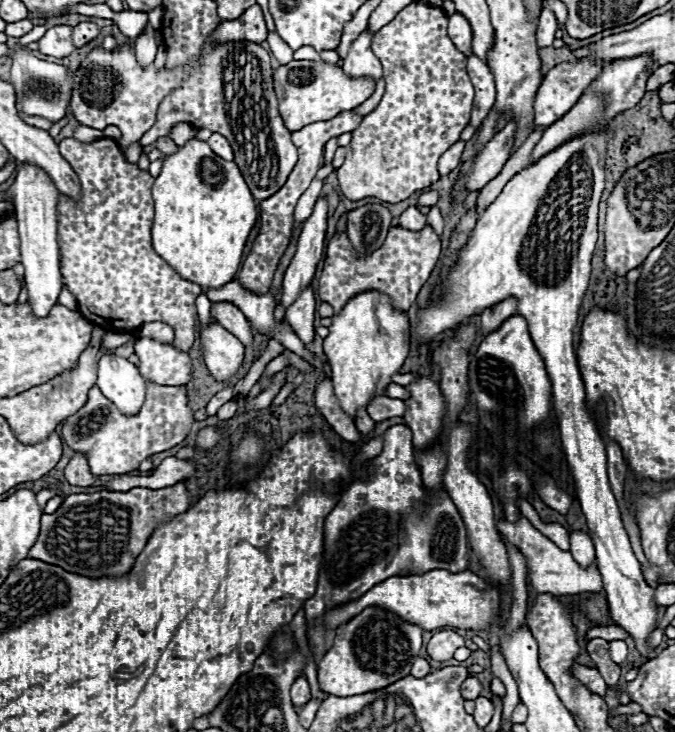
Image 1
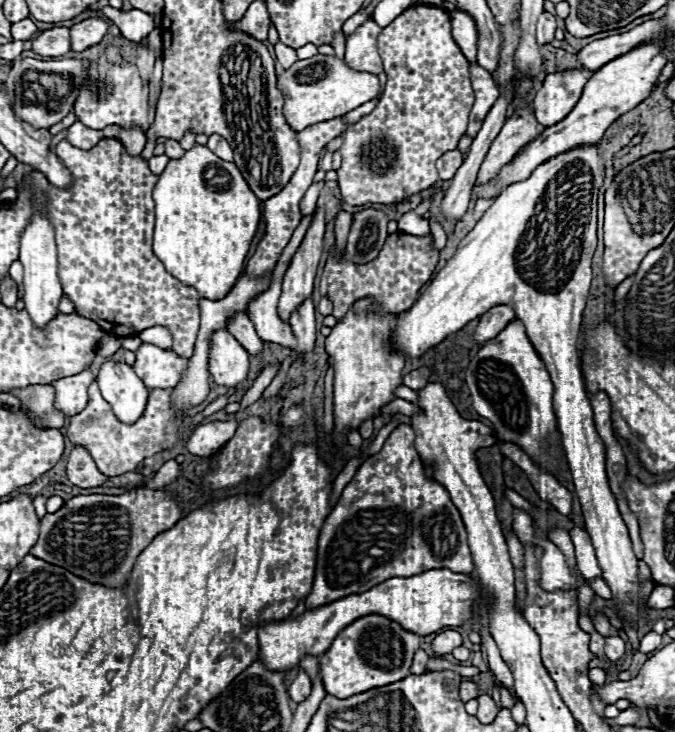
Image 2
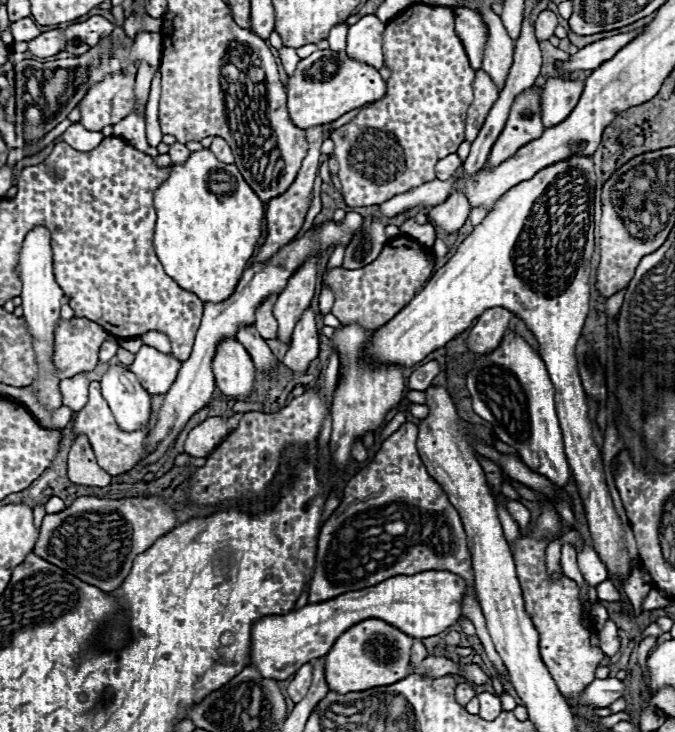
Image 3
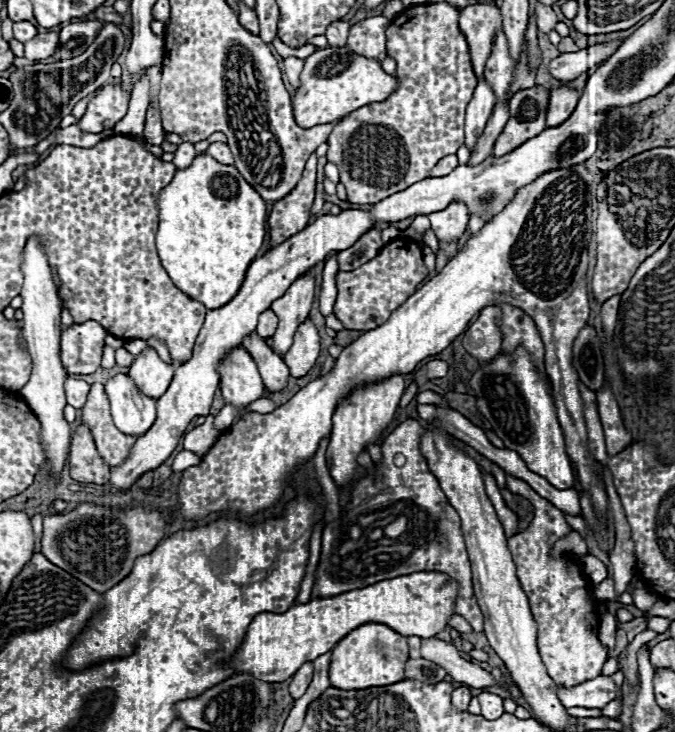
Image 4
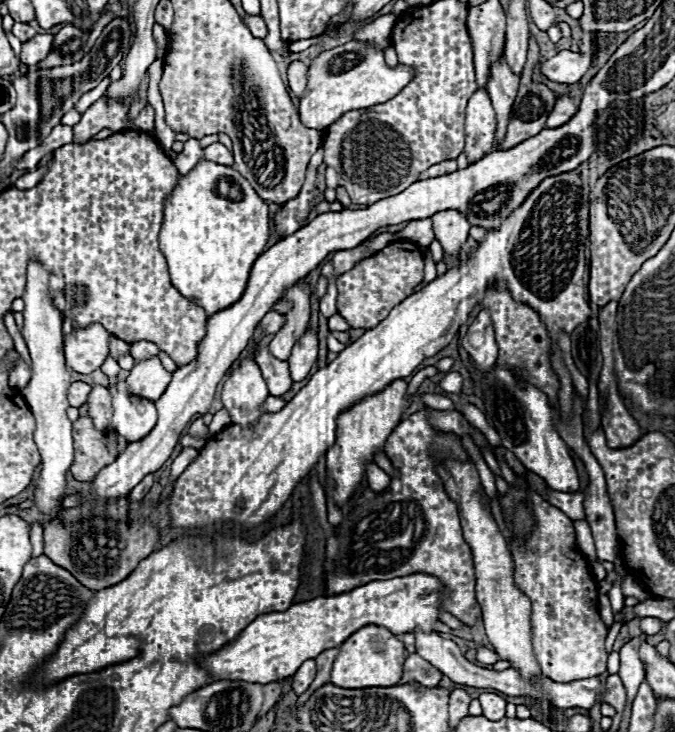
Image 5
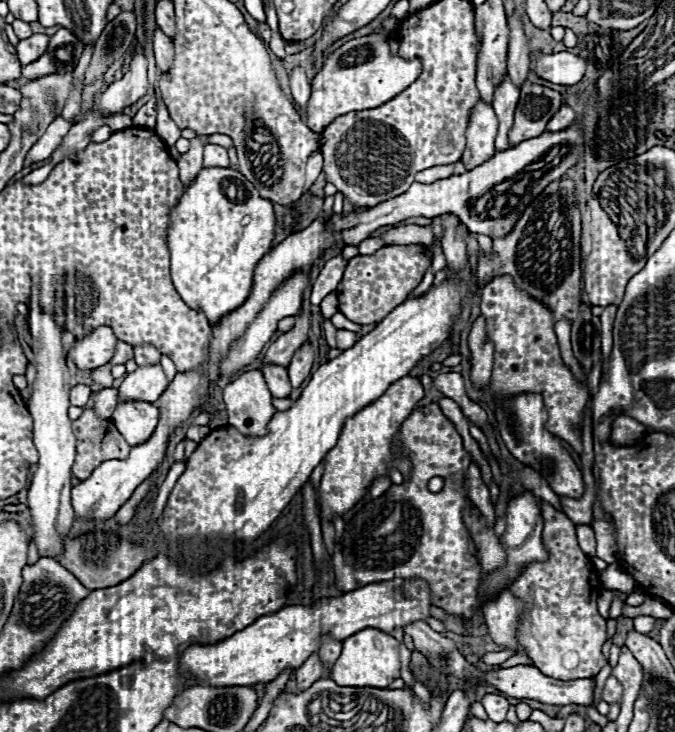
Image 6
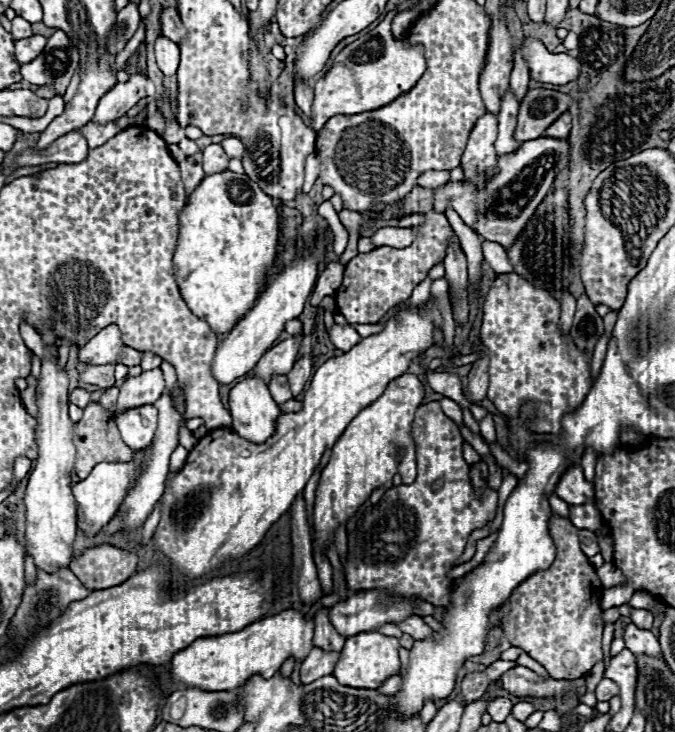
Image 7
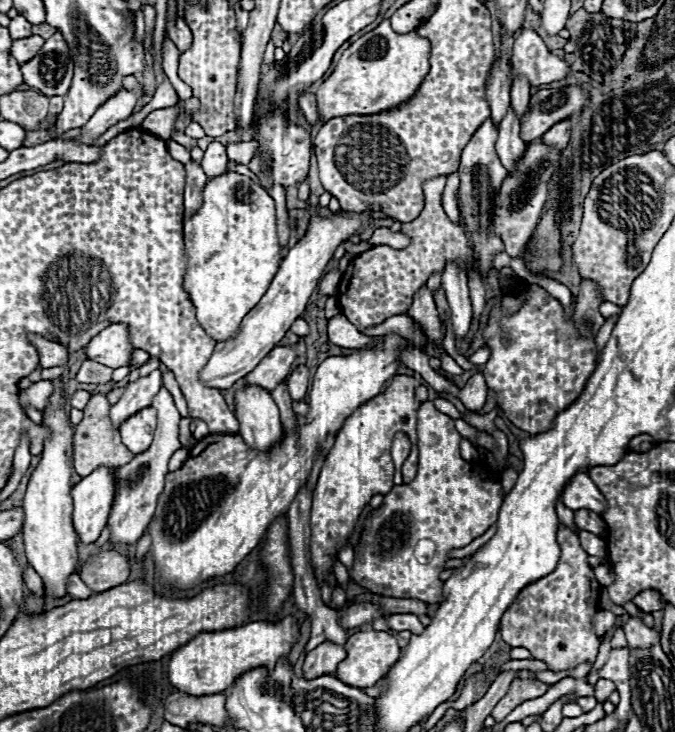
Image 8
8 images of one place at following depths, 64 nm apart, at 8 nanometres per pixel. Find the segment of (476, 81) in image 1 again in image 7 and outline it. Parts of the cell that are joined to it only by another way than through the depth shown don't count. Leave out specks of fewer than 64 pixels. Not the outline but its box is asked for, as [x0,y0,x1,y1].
[462,114,498,180]

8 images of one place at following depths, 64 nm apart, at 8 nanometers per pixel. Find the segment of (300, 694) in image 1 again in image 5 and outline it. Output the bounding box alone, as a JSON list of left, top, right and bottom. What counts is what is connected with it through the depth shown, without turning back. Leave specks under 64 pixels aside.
[292,660,316,696]

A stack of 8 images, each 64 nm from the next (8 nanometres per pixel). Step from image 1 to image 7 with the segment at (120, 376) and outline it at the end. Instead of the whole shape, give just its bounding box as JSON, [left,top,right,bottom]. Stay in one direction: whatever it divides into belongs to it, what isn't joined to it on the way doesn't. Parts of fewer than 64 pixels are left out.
[116,406,158,450]

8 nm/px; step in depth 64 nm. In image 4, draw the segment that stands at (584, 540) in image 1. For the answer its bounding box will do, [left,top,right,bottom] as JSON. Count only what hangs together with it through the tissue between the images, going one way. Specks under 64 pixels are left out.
[580,554,608,586]

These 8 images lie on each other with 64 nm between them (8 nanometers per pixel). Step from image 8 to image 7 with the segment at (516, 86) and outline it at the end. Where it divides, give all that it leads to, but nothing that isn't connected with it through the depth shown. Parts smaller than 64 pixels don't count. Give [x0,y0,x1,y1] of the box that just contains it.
[510,52,530,102]

